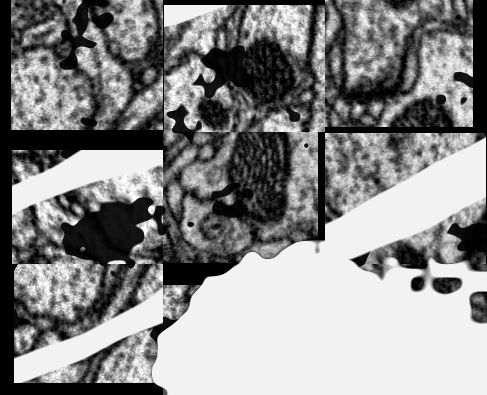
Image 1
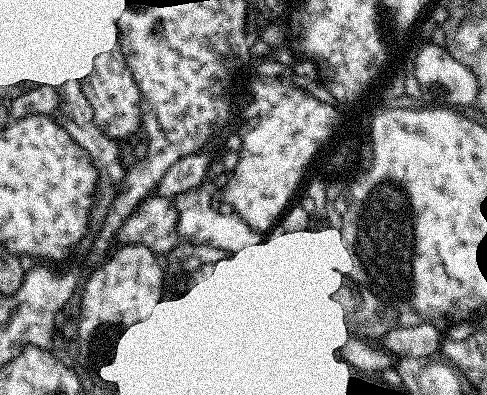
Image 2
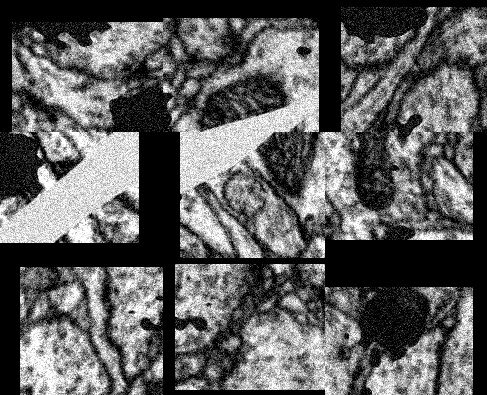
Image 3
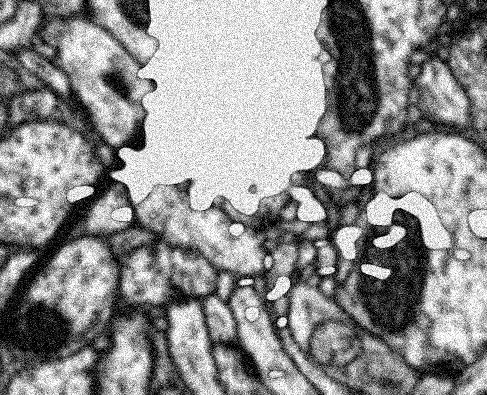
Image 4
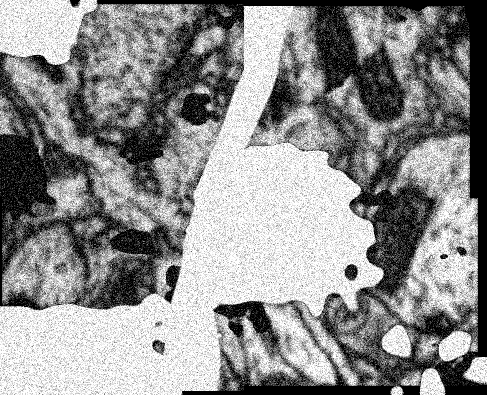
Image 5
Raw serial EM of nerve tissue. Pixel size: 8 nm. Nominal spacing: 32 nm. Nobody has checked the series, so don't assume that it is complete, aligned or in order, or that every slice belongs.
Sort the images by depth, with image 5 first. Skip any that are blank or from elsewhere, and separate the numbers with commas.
5, 4, 3, 2, 1

